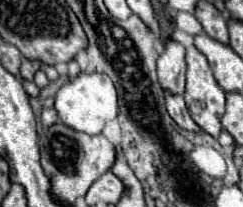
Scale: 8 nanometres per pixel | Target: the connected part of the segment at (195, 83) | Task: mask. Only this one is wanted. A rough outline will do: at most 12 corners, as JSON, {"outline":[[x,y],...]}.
{"outline":[[186,50],[186,106],[218,138],[224,90],[208,60]]}

